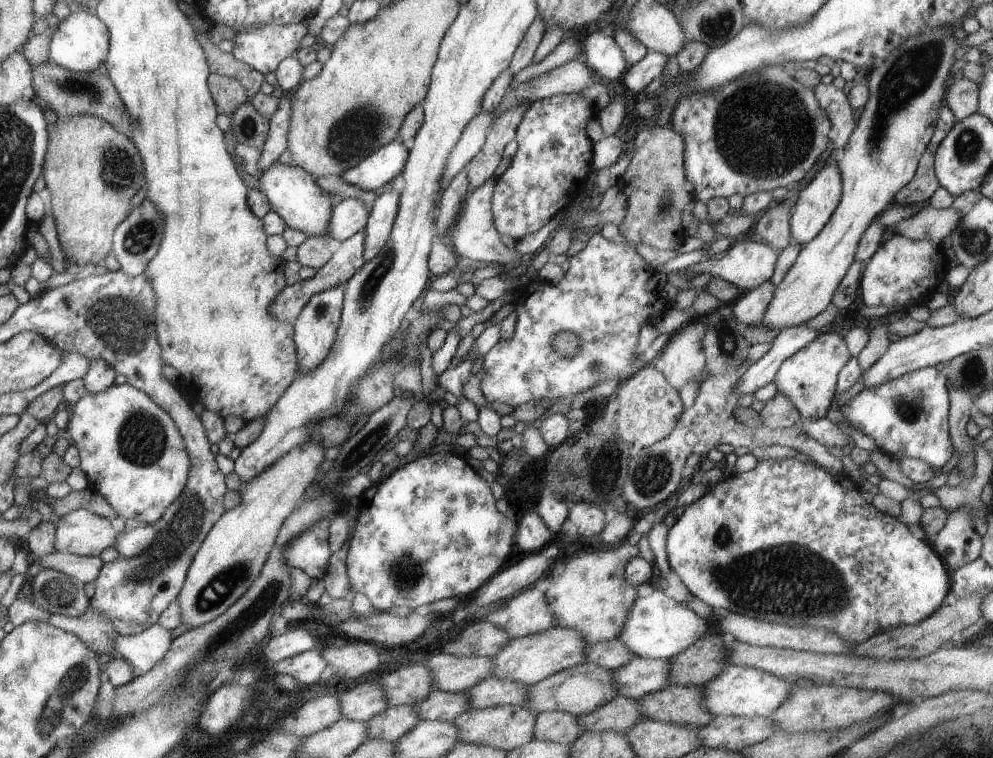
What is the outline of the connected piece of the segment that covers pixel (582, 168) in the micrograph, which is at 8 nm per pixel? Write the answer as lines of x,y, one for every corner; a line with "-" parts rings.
558,93
540,100
535,100
524,113
523,122
515,134
518,143
517,152
511,158
506,171
495,178
491,211
496,230
499,234
508,234
519,241
526,234
540,230
550,222
564,206
571,205
581,198
582,182
589,176
592,158
592,142
586,134
586,124
596,118
595,108
580,93

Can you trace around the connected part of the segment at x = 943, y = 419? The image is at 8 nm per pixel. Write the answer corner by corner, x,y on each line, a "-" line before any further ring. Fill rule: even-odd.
924,367
895,378
886,384
872,387
871,389
864,389
860,394
852,398
848,404
839,408
840,414
844,415
847,418
847,422
854,426
853,428
860,430
862,434
866,434
868,436
872,436
876,441
876,444
881,450
884,450
889,455
894,456
898,462
902,460
906,460
906,458
910,459
922,459
925,460
935,471
941,469
953,455
953,446
951,443
950,435
949,435
949,380
945,372
940,372
936,369
936,367

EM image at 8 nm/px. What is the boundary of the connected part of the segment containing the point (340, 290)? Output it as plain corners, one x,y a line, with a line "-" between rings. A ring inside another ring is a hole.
345,283
337,287
315,294
302,314
296,319
295,347
298,349
298,374
310,372
318,368
327,359
328,353
334,347
338,338
338,330
342,322
343,298

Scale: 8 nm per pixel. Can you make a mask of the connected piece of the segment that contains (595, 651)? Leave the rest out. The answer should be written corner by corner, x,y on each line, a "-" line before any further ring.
616,639
594,644
589,643
588,648
586,648
586,656
586,662
600,665
602,668
612,671
624,666
636,657

